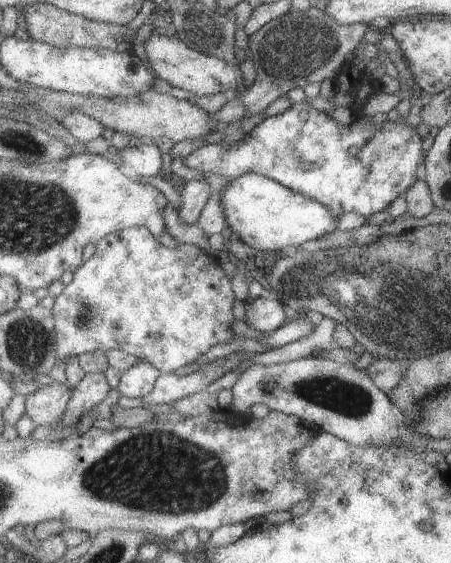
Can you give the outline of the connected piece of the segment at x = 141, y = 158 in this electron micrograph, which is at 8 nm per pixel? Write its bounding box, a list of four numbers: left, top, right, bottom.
[120,141,162,176]

